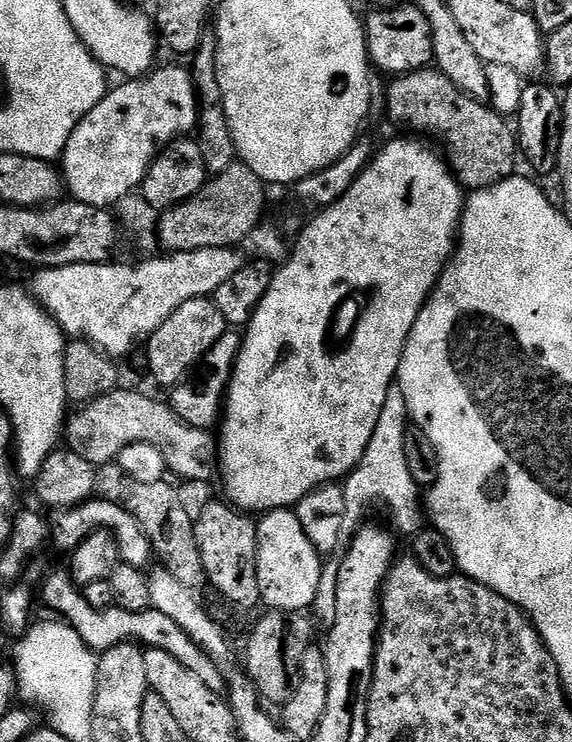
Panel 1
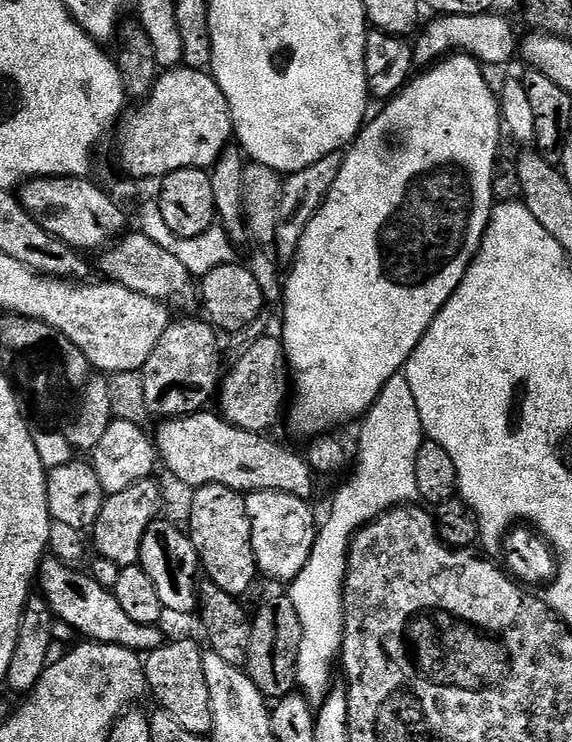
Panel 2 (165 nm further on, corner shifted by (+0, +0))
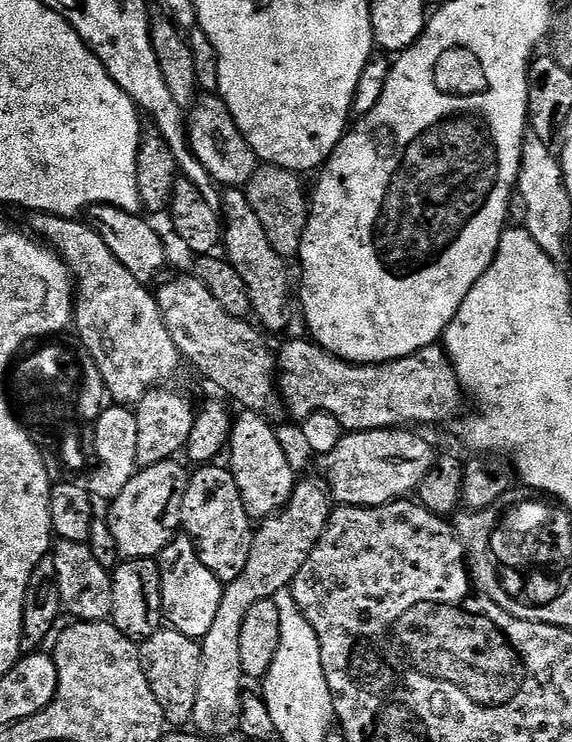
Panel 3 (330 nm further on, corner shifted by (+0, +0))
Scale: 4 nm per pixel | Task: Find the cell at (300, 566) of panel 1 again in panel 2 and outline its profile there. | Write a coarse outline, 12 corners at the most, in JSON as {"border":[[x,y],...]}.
{"border":[[244,496],[257,569],[291,582],[314,550],[312,504]]}

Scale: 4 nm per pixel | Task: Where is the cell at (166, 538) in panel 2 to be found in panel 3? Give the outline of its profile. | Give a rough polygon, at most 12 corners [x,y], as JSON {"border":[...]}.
{"border":[[186,534],[160,552],[164,620],[197,642],[224,585]]}

